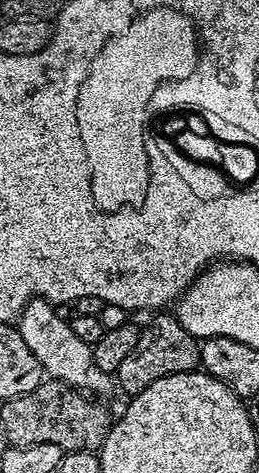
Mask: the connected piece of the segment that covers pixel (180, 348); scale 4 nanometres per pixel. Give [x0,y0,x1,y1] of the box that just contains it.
[116,313,202,397]

